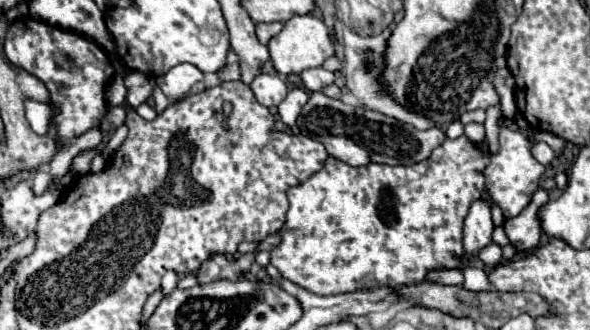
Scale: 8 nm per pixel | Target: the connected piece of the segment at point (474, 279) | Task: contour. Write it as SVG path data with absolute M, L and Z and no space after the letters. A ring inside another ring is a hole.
M465 268L463 274L465 274L465 288L467 288L467 290L481 292L481 290L489 290L489 288L491 288L485 270L479 270L479 268Z

